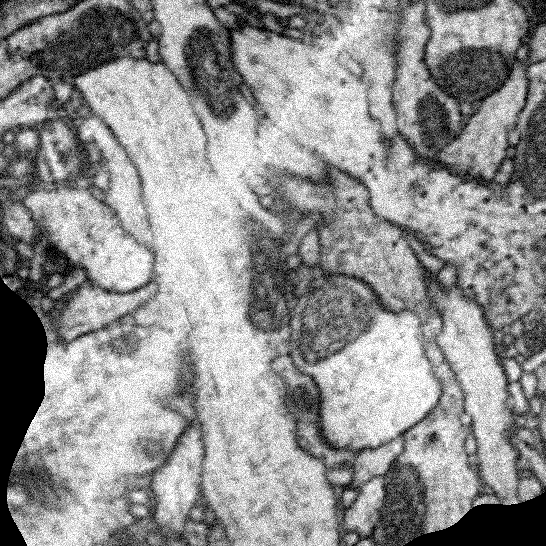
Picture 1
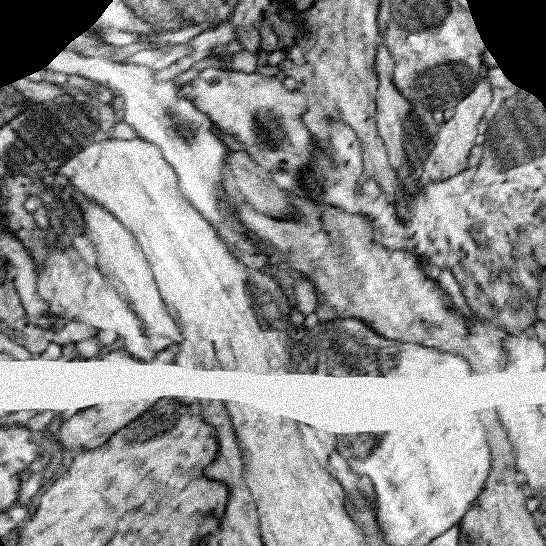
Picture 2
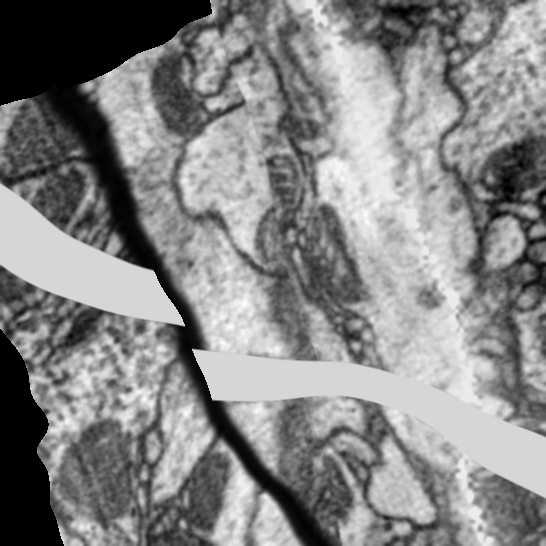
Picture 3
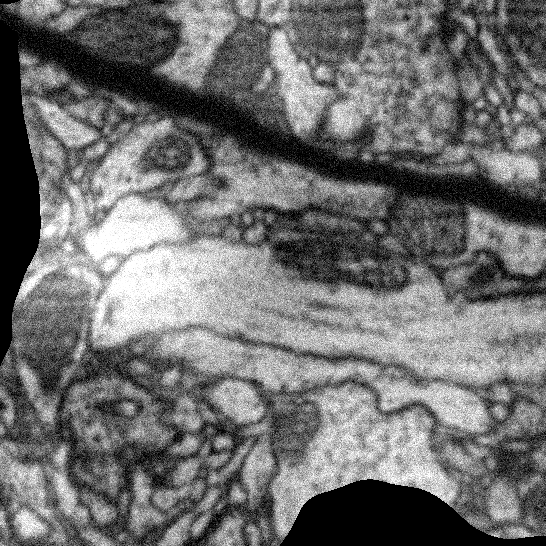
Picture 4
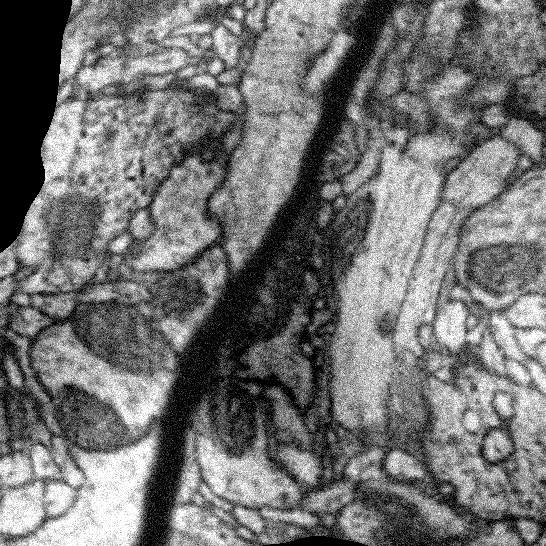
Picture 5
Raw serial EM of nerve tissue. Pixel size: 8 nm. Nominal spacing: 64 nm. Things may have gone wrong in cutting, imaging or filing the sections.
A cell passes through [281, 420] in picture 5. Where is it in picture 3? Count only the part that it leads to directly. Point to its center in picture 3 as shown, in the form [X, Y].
[347, 441]

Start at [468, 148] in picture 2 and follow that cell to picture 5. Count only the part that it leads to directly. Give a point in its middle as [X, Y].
[178, 209]

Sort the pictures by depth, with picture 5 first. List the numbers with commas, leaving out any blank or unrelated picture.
5, 3, 4, 2, 1

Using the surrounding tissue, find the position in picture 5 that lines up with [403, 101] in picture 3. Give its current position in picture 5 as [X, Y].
[470, 161]

